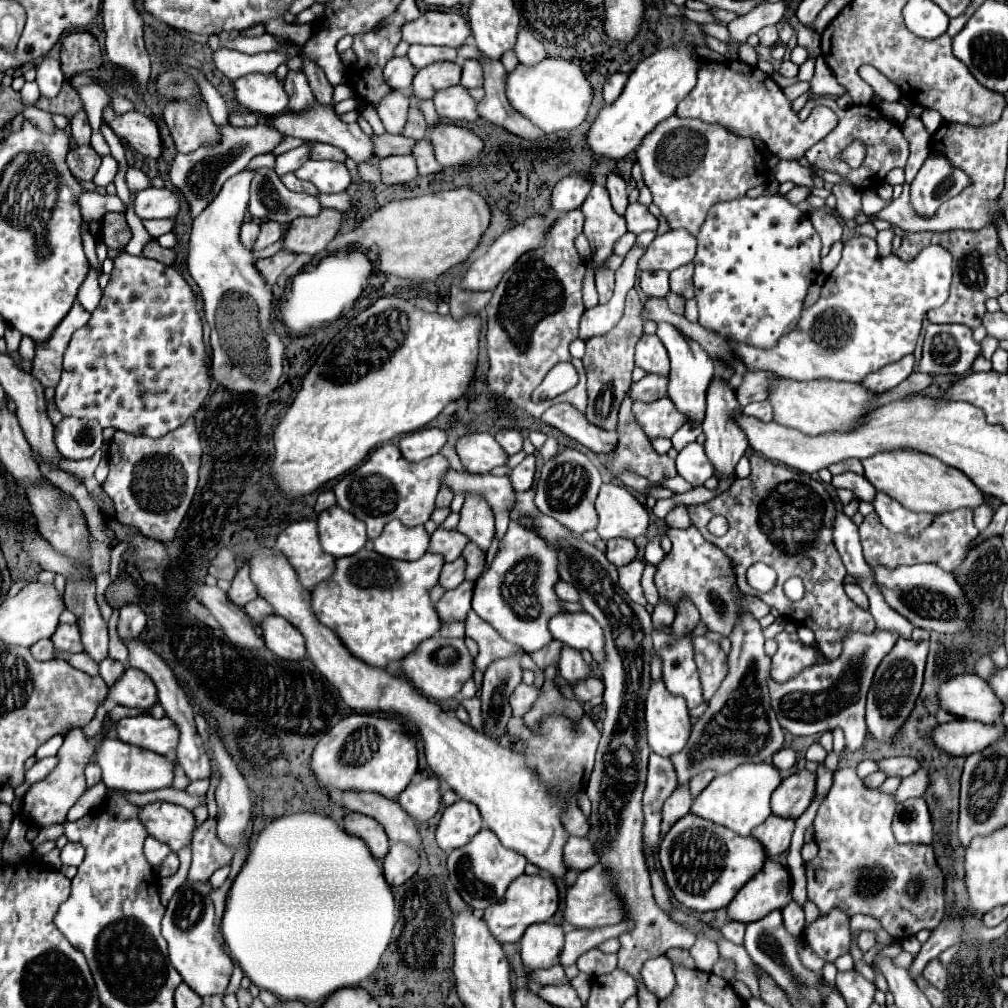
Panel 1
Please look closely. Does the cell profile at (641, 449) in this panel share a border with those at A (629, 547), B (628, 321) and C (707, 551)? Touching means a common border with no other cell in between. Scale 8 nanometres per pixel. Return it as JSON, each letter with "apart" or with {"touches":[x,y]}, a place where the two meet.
{"A":"apart","B":{"touches":[618,411]},"C":"apart"}

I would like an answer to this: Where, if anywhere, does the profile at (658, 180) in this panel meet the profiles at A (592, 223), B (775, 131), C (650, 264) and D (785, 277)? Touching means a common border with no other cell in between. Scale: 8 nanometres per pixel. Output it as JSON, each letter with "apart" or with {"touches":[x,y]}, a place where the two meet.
{"A":"apart","B":{"touches":[714,123]},"C":{"touches":[684,230]},"D":{"touches":[713,206]}}

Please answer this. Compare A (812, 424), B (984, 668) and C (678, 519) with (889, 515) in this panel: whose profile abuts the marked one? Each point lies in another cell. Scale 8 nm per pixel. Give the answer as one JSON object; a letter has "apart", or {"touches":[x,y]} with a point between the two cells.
{"A":"apart","B":"apart","C":"apart"}

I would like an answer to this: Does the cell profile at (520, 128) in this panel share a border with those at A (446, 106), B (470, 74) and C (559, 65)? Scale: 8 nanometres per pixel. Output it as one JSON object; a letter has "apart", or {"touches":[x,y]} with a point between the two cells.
{"A":{"touches":[477,110]},"B":{"touches":[481,71]},"C":{"touches":[516,111]}}

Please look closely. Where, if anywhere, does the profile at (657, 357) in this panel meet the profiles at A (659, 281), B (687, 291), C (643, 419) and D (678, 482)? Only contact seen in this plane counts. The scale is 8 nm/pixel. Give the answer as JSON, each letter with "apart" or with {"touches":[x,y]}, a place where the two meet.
{"A":"apart","B":"apart","C":"apart","D":"apart"}

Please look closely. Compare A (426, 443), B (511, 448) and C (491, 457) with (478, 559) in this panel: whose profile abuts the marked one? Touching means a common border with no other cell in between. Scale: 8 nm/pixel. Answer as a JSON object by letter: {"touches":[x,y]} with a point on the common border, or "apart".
{"A":"apart","B":"apart","C":"apart"}

